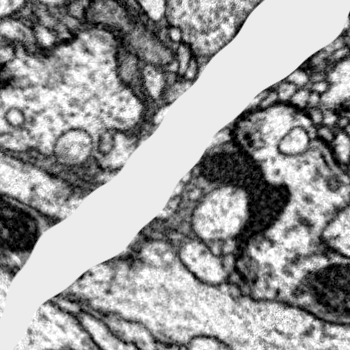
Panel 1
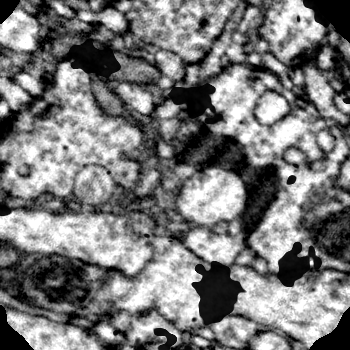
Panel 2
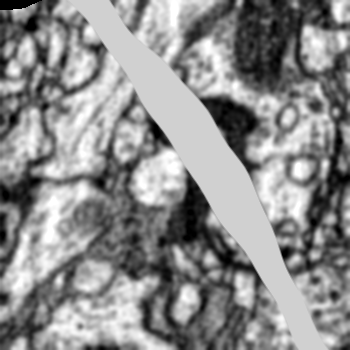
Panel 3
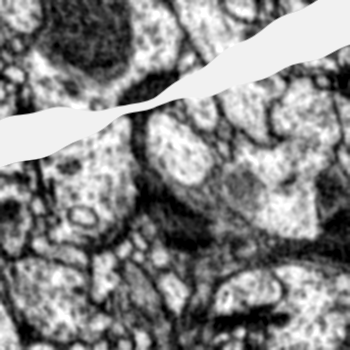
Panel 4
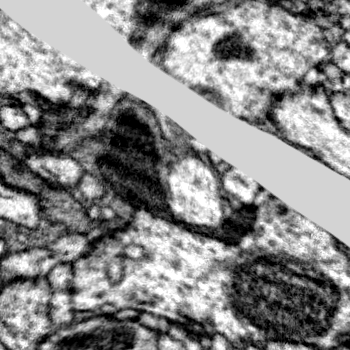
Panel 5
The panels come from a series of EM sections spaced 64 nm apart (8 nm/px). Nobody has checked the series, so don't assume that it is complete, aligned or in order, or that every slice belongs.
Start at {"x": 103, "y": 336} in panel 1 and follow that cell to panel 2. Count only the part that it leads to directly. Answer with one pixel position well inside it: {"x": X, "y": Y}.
{"x": 107, "y": 333}

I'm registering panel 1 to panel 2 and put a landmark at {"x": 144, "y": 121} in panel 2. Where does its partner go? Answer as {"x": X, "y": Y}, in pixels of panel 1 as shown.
{"x": 143, "y": 103}

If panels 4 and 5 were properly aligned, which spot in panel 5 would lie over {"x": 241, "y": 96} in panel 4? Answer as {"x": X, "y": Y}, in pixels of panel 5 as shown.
{"x": 291, "y": 114}

